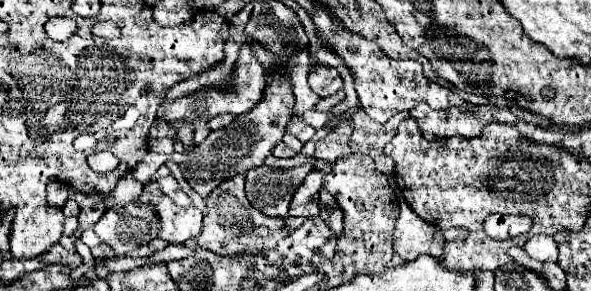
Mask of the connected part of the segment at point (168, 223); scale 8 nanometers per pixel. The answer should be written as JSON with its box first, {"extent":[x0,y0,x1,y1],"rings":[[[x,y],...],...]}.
{"extent":[138,181,202,243],"rings":[[[155,181],[147,183],[146,190],[143,190],[138,198],[138,203],[154,205],[154,211],[162,221],[158,237],[166,239],[168,243],[184,243],[186,239],[196,237],[202,229],[202,211],[198,211],[194,205],[186,209],[174,205],[172,199],[160,190]]]}

